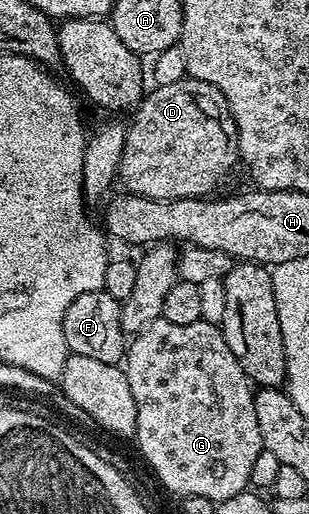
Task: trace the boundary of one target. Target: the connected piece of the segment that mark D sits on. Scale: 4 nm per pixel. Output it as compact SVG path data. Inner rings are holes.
M190 76L177 80L177 84L165 84L164 86L155 86L146 91L145 97L139 103L134 111L135 119L129 122L127 131L127 139L125 140L125 148L123 149L123 159L119 165L119 178L124 182L126 189L133 194L140 194L146 198L153 200L161 200L162 202L172 202L173 200L181 200L182 198L201 198L211 196L216 193L215 189L222 184L227 178L227 173L234 168L235 162L240 161L239 157L239 133L237 132L237 124L231 115L229 104L225 100L225 96L213 84L209 84L205 80L197 80Z

